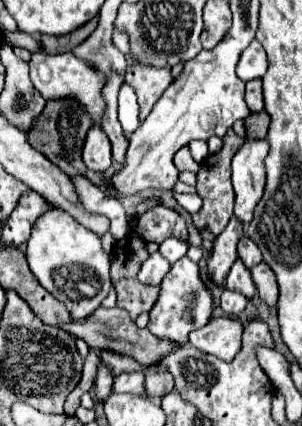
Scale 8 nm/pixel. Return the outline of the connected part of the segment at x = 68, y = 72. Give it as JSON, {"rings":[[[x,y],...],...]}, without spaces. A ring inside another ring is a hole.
{"rings":[[[63,52],[63,54],[57,54],[57,56],[33,54],[33,58],[29,62],[29,68],[31,68],[31,82],[41,92],[41,96],[45,100],[75,98],[81,104],[81,108],[89,114],[93,124],[101,126],[103,112],[107,108],[105,98],[103,98],[103,86],[107,84],[107,76],[103,72],[99,72],[93,64],[77,58],[73,52]],[[43,68],[47,70],[45,76],[43,76]]]}

